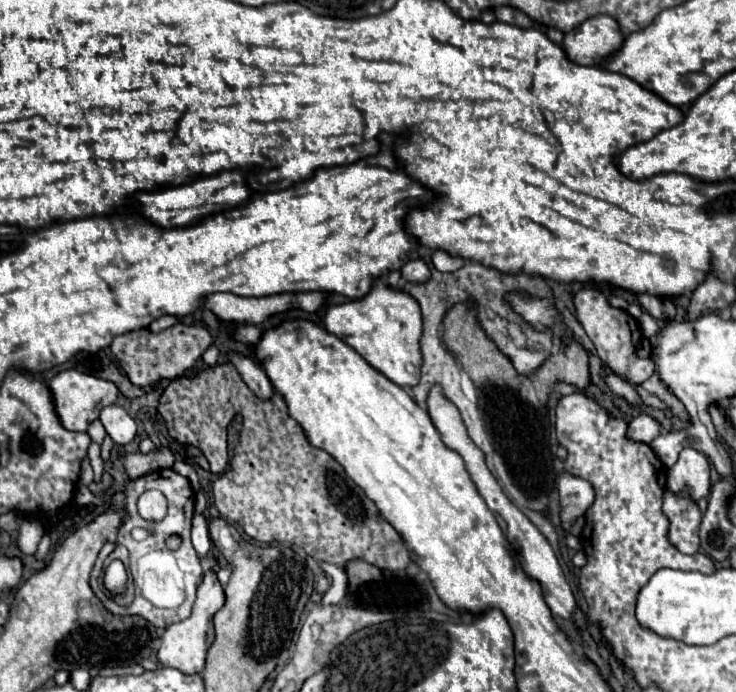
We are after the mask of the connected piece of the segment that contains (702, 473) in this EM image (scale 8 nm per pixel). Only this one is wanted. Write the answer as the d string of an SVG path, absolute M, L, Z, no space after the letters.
M682 449L676 465L668 471L668 489L688 493L694 501L710 493L710 463L696 449Z

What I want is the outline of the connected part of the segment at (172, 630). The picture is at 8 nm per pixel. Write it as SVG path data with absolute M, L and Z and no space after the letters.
M214 571L204 573L204 579L198 587L198 597L188 619L170 625L162 635L162 645L158 649L158 663L164 667L176 667L182 673L200 673L206 663L206 651L212 643L212 617L224 605L224 589Z

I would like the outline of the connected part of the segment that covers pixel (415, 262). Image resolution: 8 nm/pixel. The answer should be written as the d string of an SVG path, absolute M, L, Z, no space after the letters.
M412 259L412 261L408 261L408 263L400 269L400 273L402 273L402 277L404 277L406 281L412 281L412 283L424 283L424 281L428 281L428 277L430 277L430 269L428 269L428 265L426 265L422 259Z

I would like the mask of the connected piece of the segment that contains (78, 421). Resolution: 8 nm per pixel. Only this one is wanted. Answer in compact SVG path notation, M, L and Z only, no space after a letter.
M66 369L60 371L52 381L50 381L52 397L56 403L56 413L62 421L62 425L70 431L86 431L92 421L98 419L98 413L102 407L116 403L118 397L118 387L112 381L98 379L88 373L80 373L76 369Z

